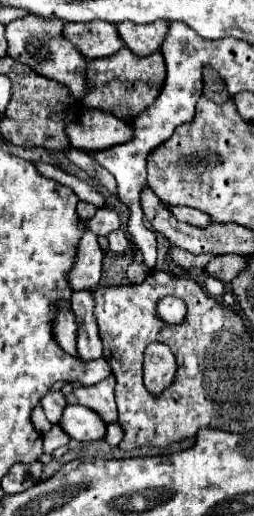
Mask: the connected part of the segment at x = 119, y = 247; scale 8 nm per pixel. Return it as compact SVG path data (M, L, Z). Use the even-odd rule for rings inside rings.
M116 229L116 231L112 231L110 235L108 235L108 249L112 251L112 253L124 253L126 251L126 247L128 247L128 235L126 235L126 231L122 231L122 229Z

